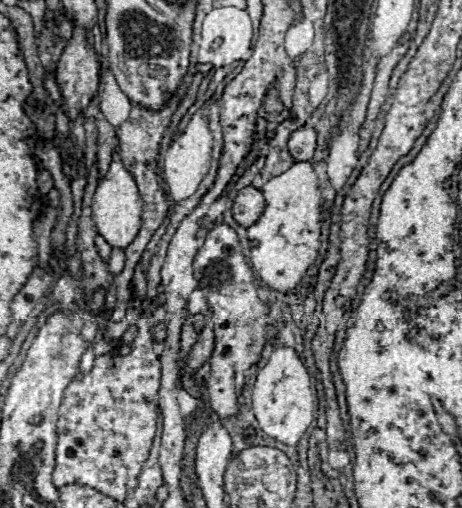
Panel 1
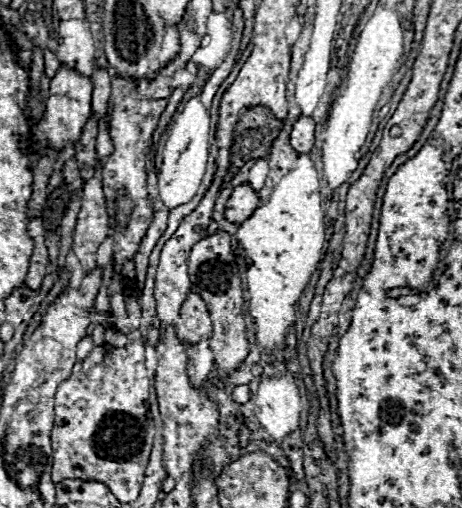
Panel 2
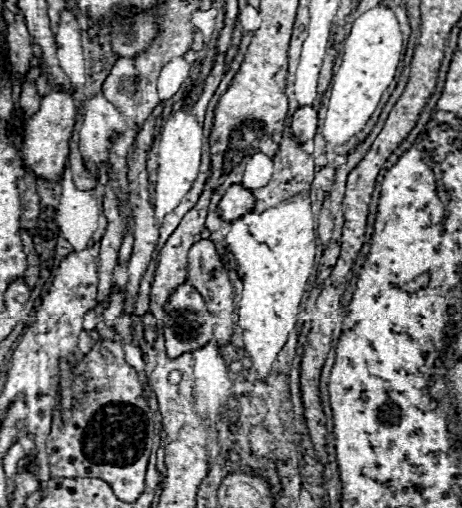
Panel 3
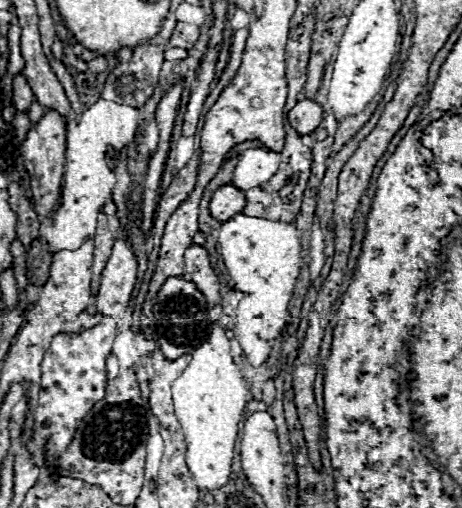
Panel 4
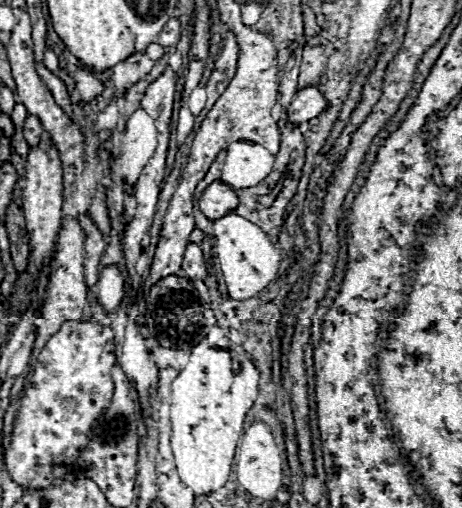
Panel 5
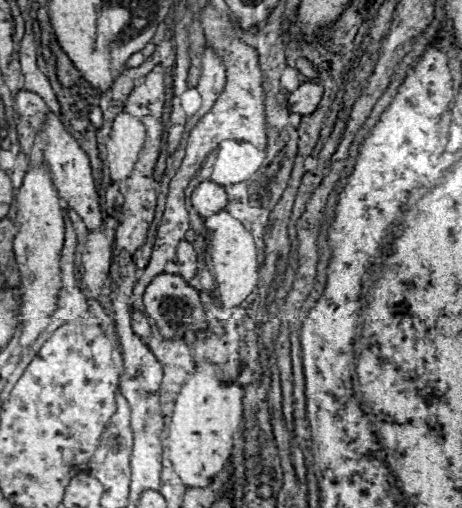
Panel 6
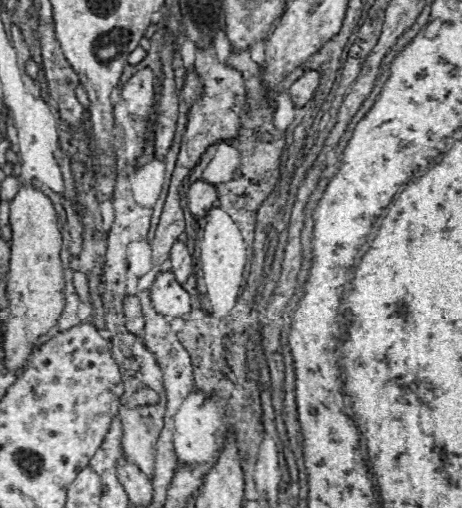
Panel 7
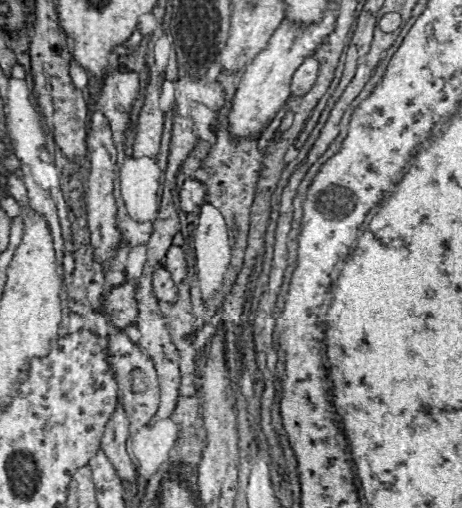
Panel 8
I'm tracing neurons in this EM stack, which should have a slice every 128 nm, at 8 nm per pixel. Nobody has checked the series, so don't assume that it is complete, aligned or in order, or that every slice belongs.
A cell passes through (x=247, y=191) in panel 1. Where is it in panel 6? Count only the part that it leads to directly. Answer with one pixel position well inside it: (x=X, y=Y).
(x=208, y=199)

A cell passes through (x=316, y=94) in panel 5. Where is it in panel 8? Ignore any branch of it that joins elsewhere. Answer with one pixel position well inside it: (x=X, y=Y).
(x=306, y=76)

